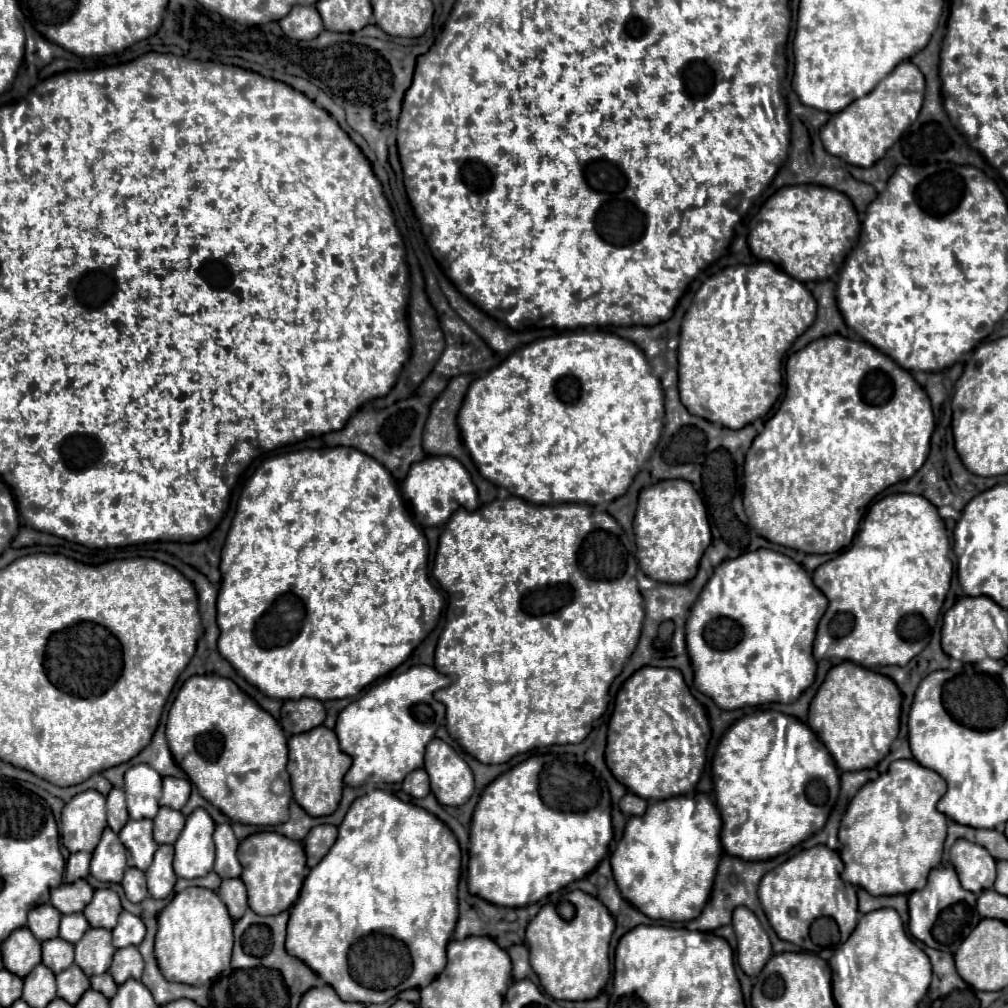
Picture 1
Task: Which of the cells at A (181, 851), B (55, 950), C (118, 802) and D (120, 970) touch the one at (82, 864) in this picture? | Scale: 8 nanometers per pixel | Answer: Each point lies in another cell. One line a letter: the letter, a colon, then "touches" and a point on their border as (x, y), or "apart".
A: apart
B: apart
C: apart
D: apart

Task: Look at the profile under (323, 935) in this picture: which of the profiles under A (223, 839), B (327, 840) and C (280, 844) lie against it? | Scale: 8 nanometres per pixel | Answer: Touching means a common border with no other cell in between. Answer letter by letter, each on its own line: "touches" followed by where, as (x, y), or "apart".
A: apart
B: touches (328, 850)
C: touches (299, 890)

